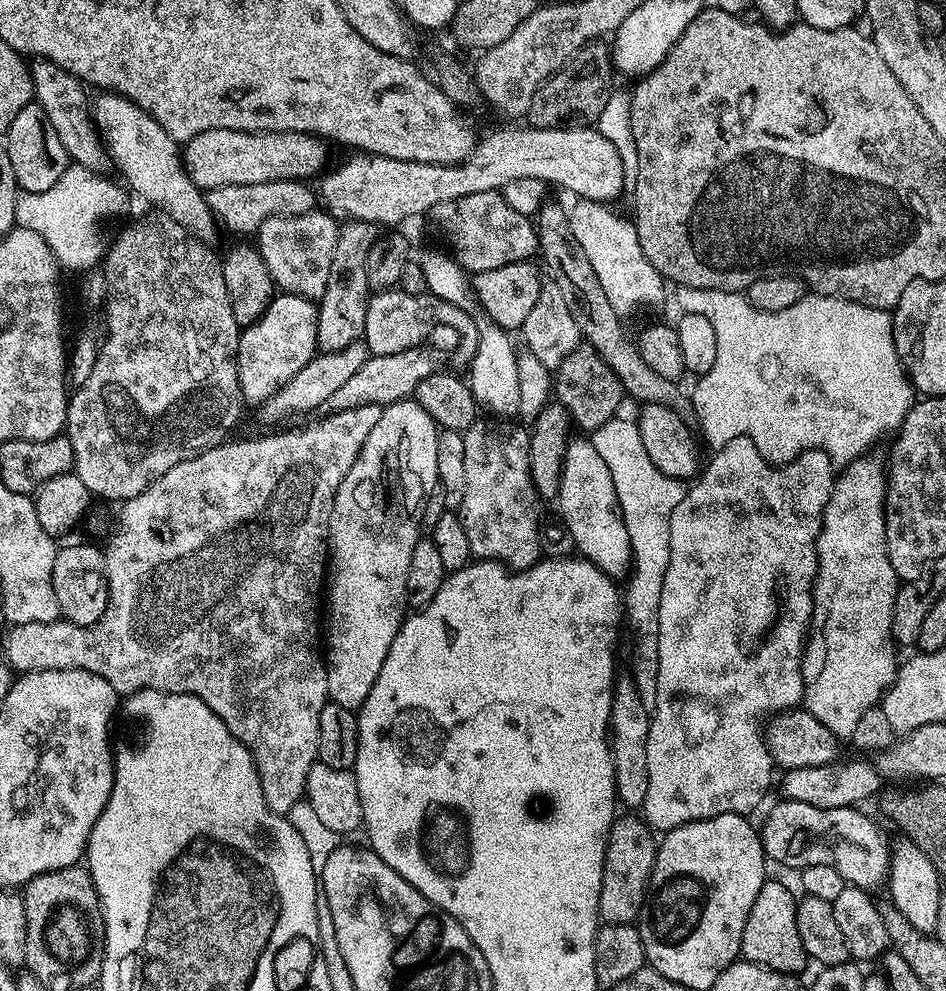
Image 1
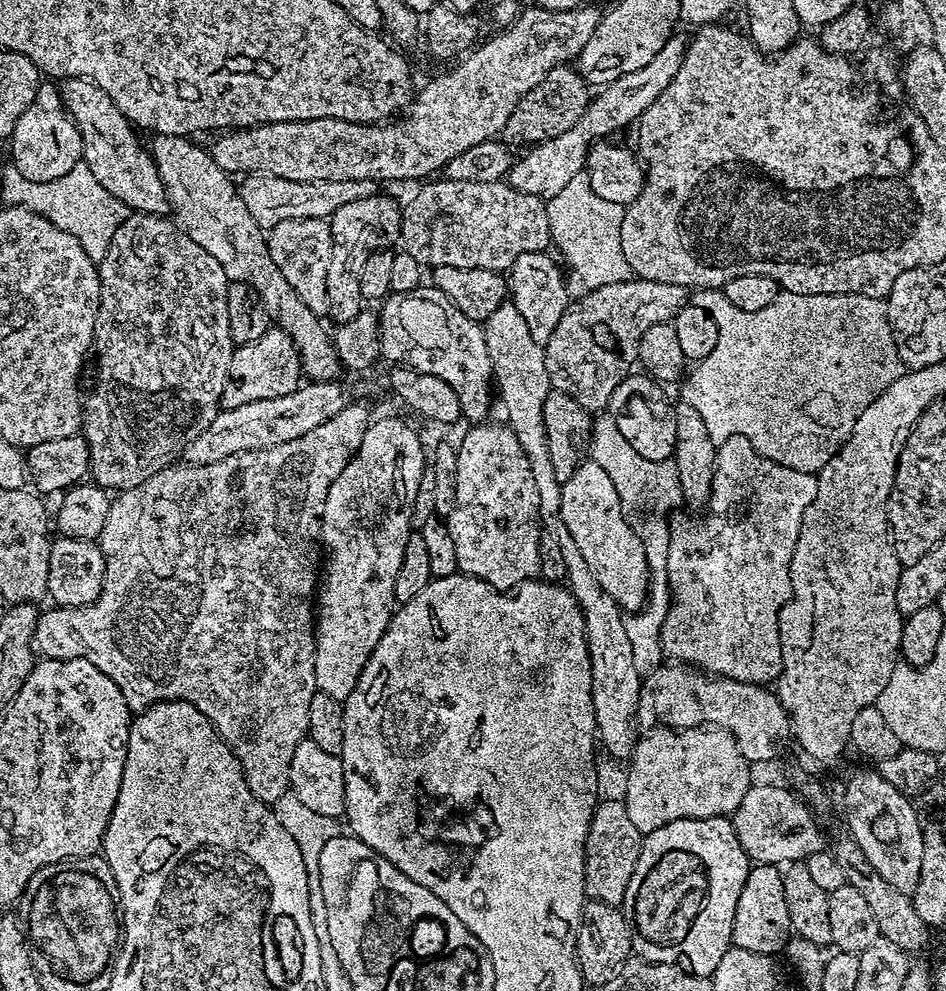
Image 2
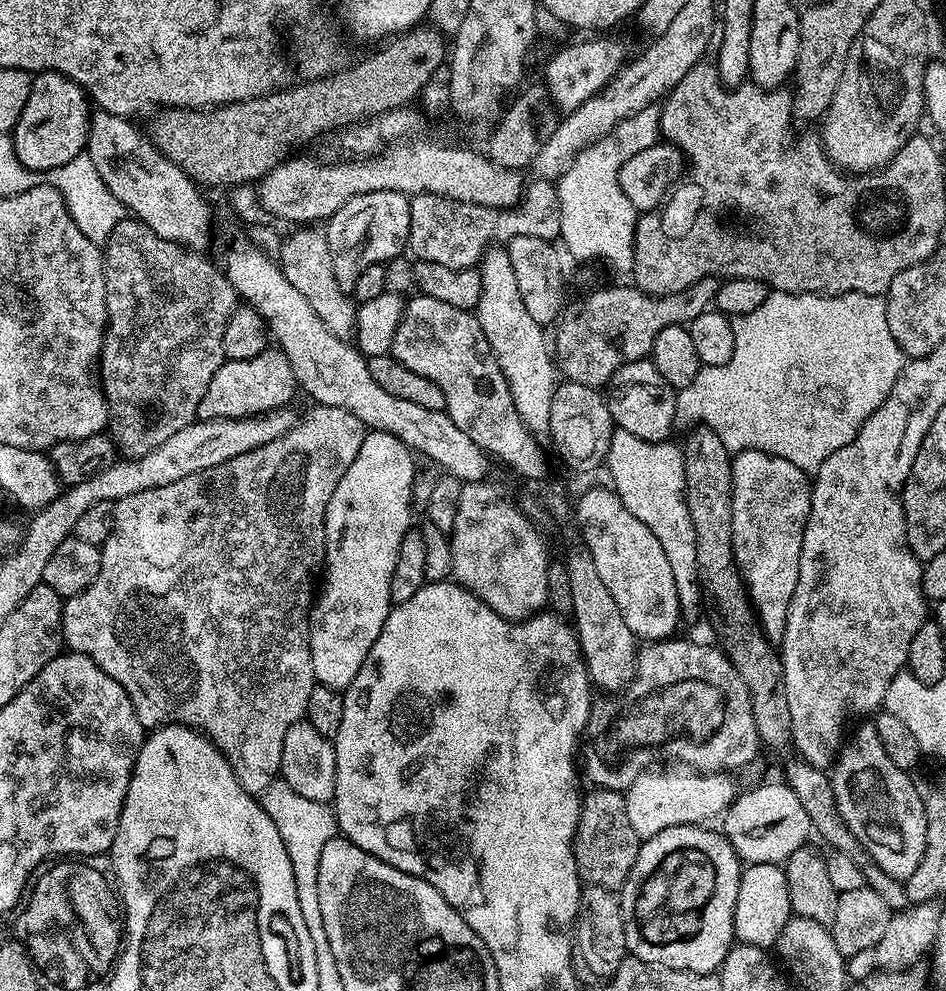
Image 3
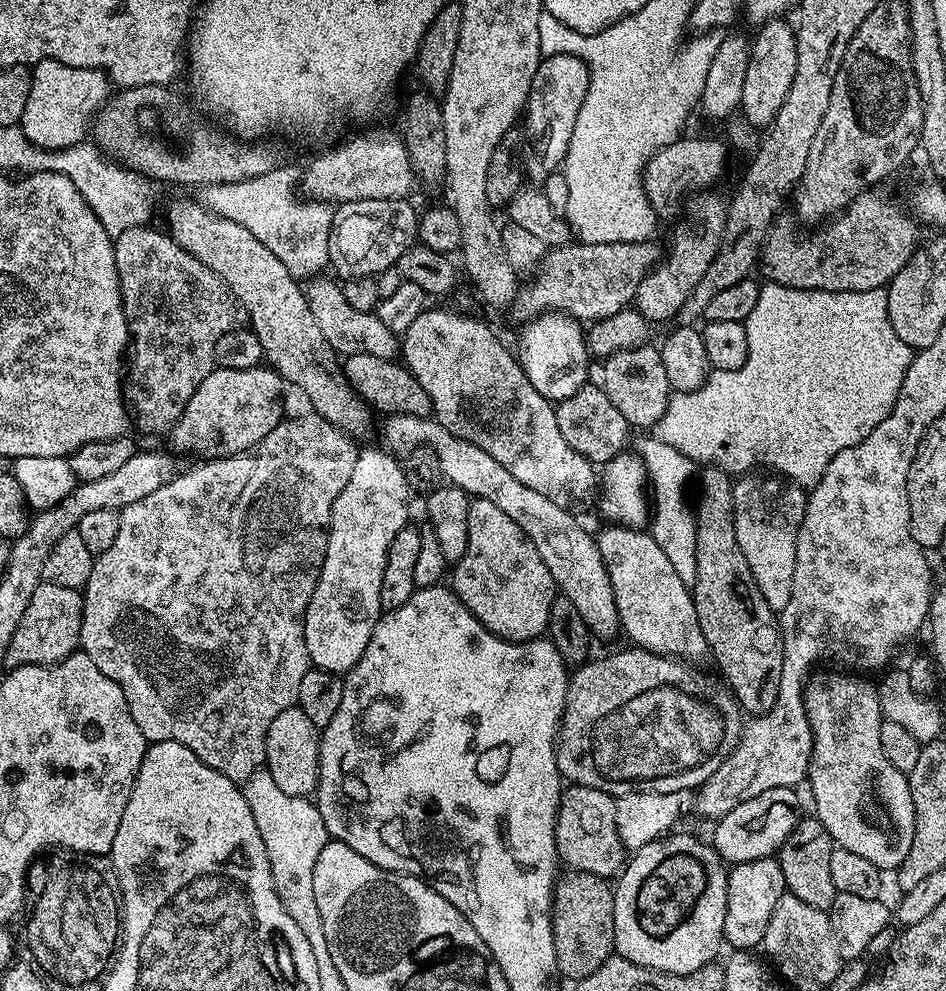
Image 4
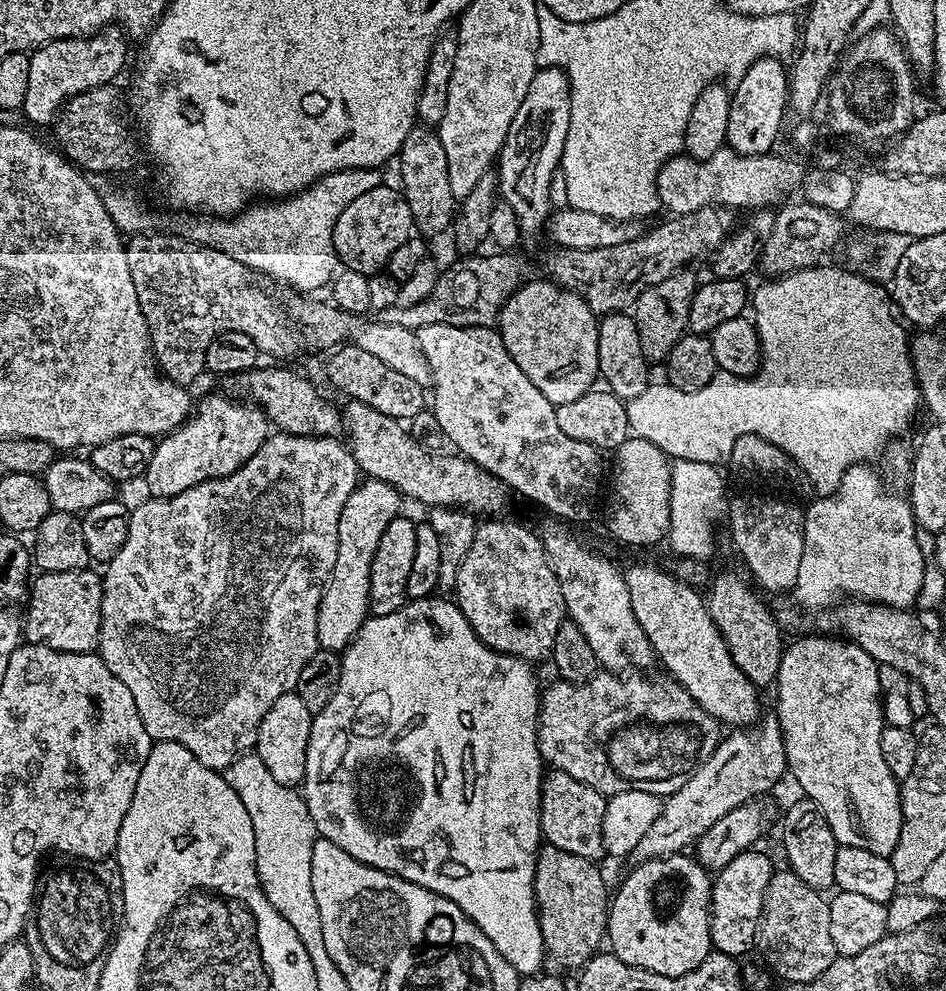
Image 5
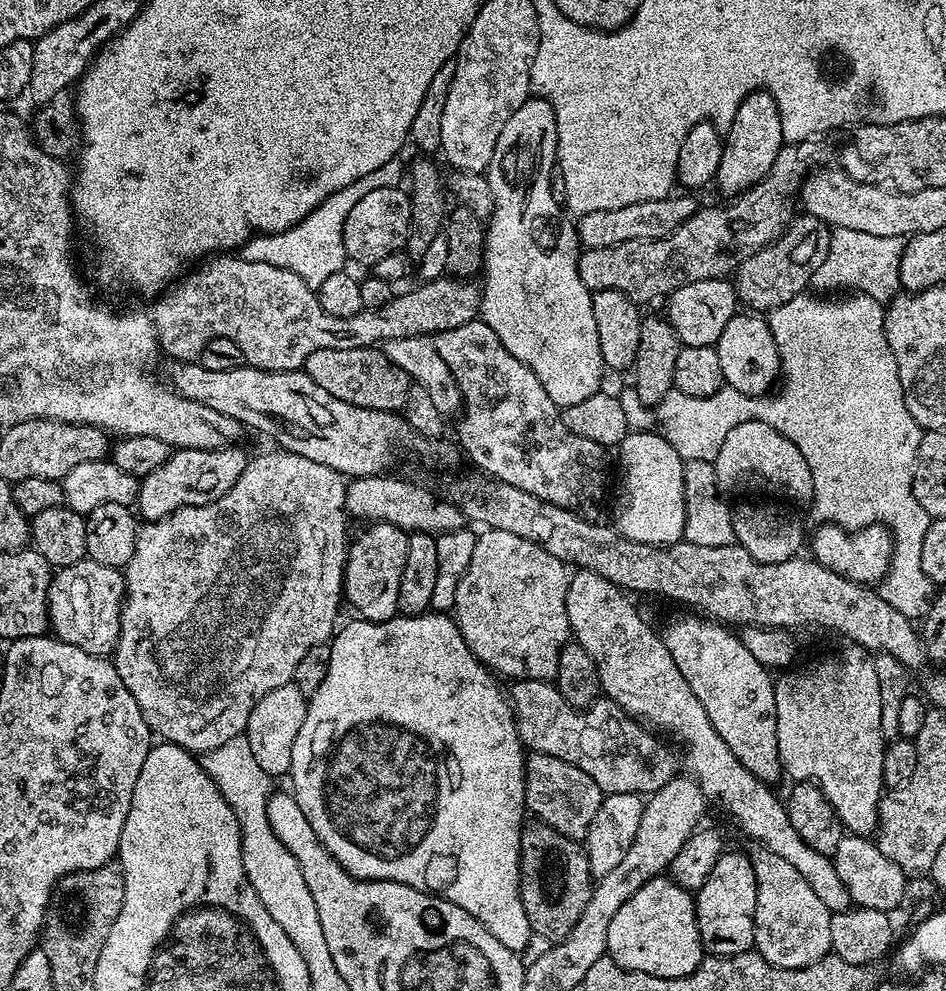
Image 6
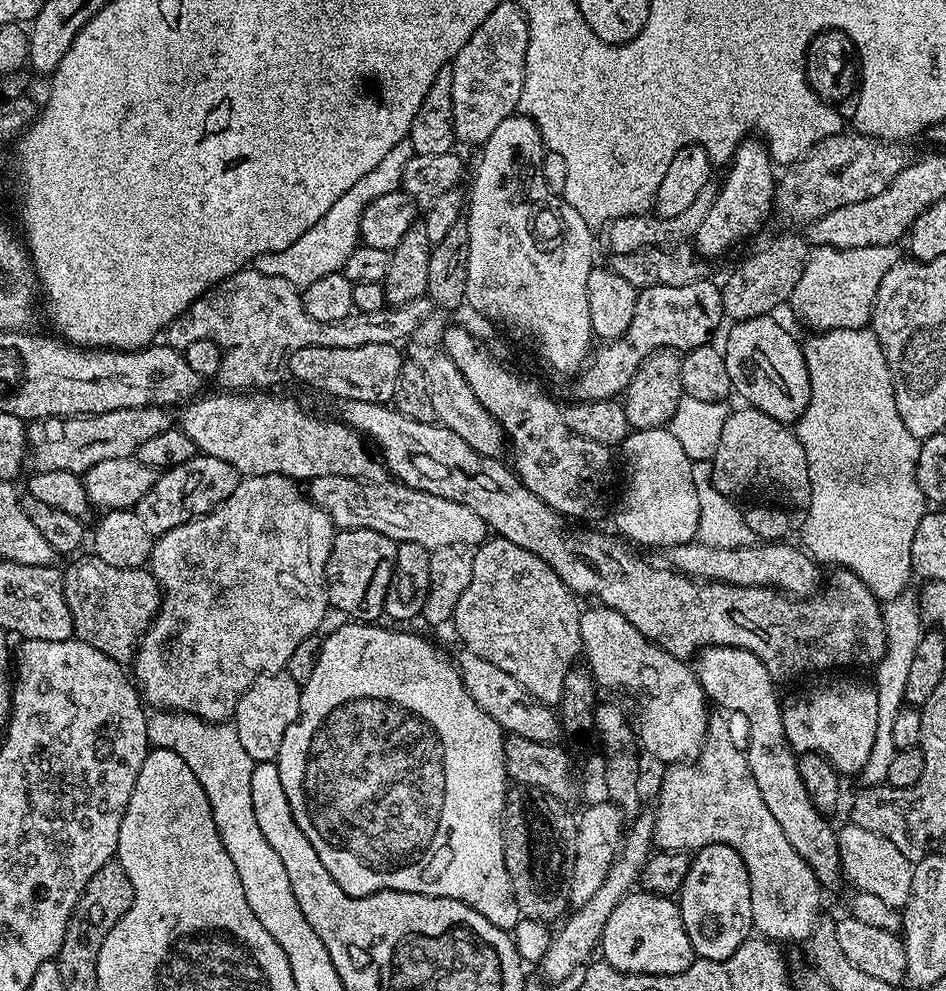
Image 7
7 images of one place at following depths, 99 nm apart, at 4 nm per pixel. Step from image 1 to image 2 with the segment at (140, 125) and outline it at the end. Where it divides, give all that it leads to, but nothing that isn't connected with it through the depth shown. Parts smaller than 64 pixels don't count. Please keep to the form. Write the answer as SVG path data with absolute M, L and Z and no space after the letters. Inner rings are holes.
M153 135L151 140L152 162L160 175L164 192L168 195L171 215L180 231L194 242L198 242L198 246L202 246L202 250L206 250L210 258L216 259L218 266L222 266L222 270L228 275L229 281L247 284L252 289L256 299L266 310L269 321L275 327L281 328L294 342L300 355L300 371L309 381L335 381L339 377L336 375L342 372L342 365L336 353L333 337L324 329L325 321L314 315L310 306L306 306L306 302L302 302L302 298L298 298L298 294L290 290L290 282L286 282L286 278L282 278L282 270L274 266L274 258L270 258L265 229L261 228L258 222L254 222L254 218L250 218L250 210L246 210L246 202L242 202L237 181L218 167L211 151L204 149L203 152L198 145L191 144L193 141L187 136Z

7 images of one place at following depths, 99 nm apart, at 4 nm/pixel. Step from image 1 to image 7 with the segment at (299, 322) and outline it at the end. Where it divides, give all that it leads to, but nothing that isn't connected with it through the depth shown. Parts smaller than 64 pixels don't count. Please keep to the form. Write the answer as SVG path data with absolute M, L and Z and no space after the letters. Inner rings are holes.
M197 454L190 458L190 462L173 464L171 468L163 469L157 475L154 486L146 490L146 494L138 501L134 510L138 518L142 518L142 526L146 526L146 530L150 530L150 534L155 538L174 530L174 526L182 526L215 510L223 500L230 498L230 494L234 494L240 479L240 472L234 470L230 462Z

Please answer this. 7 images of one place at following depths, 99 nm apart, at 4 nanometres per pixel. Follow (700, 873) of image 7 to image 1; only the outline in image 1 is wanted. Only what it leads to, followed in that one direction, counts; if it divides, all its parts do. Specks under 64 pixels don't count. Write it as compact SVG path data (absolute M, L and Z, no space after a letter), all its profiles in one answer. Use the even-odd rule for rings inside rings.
M765 879L762 890L758 890L758 898L754 898L754 906L750 906L750 914L742 930L740 956L755 964L772 968L775 972L800 974L810 964L810 957L798 934L797 903L797 893L792 893L782 881Z

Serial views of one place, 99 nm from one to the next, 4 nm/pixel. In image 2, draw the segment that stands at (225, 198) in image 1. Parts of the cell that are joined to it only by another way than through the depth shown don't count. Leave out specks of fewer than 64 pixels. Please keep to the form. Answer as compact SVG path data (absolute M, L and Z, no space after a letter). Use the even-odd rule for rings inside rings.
M248 174L239 181L240 197L242 202L246 202L246 210L250 210L250 218L258 222L261 228L271 230L278 222L286 222L290 218L318 218L319 220L328 220L346 202L354 202L358 198L377 195L377 181L322 181L314 182L294 182L290 178L278 178L270 174Z

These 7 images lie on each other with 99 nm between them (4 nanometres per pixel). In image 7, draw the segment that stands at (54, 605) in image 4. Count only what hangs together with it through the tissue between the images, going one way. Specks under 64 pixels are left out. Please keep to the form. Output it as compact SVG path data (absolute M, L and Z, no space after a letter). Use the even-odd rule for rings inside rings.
M94 554L87 555L81 555L79 557L81 560L77 564L63 569L66 606L70 606L70 618L72 619L72 631L75 639L94 646L94 650L102 650L102 654L115 660L131 661L135 657L136 649L140 646L140 640L148 633L148 627L152 625L152 620L160 608L162 595L160 583L152 577L152 573L147 567L106 566L106 562L102 562L102 558L98 558Z

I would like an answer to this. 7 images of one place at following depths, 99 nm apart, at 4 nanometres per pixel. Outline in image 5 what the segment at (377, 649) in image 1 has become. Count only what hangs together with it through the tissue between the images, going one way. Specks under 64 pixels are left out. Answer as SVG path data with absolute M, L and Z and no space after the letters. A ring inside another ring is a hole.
M365 479L346 498L338 522L338 558L318 606L318 642L325 652L343 653L370 615L370 566L386 526L401 511L402 497L386 482Z

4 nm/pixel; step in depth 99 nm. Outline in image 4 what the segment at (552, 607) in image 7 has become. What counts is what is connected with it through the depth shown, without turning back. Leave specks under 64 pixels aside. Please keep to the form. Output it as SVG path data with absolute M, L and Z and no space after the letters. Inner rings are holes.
M472 500L468 511L468 541L466 542L466 554L451 569L450 587L457 598L498 638L526 642L527 640L541 639L548 631L548 619L550 618L550 606L558 595L558 589L550 570L546 570L546 562L538 558L538 550L534 550L534 542L530 542L524 528L518 526L507 515L506 510L498 510L494 502L485 500Z

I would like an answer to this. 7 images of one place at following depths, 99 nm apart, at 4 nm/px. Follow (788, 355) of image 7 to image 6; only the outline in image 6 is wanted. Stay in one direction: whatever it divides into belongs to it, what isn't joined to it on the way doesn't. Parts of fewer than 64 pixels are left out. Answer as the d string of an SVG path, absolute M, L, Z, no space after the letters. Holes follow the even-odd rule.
M737 314L726 322L726 330L714 345L718 363L722 365L724 383L747 396L771 393L781 379L780 355L767 319L760 314Z

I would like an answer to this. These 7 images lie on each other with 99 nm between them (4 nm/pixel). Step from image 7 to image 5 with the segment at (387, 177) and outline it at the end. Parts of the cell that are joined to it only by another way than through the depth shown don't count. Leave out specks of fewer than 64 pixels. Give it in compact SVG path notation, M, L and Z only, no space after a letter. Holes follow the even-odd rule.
M352 168L349 172L335 172L287 198L253 202L231 218L184 214L174 232L192 244L225 252L230 258L245 264L249 270L256 271L257 268L289 284L297 293L309 294L319 288L327 289L338 271L334 222L338 222L338 214L342 214L342 210L346 210L354 198L366 194L366 190L381 187L380 174L380 168Z

